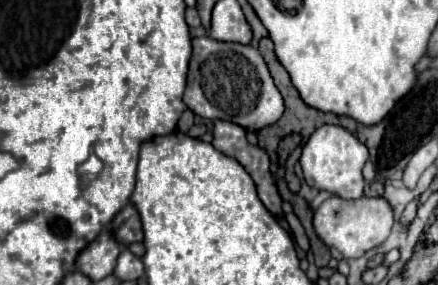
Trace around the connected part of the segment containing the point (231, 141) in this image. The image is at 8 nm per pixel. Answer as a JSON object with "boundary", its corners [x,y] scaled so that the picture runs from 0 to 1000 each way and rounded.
{"boundary":[[[493,428],[489,435],[489,491],[484,512],[502,526],[507,540],[543,561],[543,575],[557,582],[557,596],[575,618],[589,695],[598,716],[621,744],[635,751],[644,744],[644,695],[630,667],[621,604],[616,604],[616,554],[603,519],[580,512],[562,491],[562,456],[543,435],[530,428]]]}

